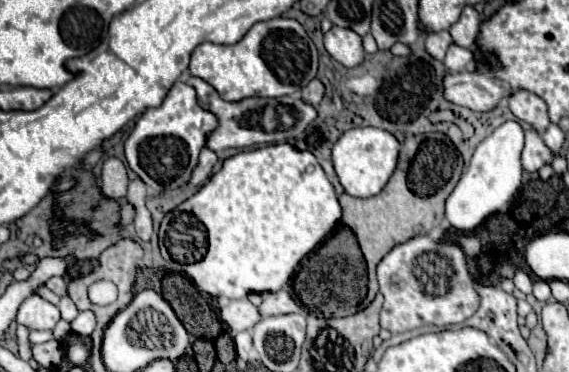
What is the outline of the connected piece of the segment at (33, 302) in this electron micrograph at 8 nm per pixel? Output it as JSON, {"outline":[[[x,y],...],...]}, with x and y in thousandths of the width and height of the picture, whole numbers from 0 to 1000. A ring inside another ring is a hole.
{"outline":[[[70,793],[49,798],[28,847],[28,868],[46,874],[49,884],[95,884],[105,863],[105,836],[91,815],[77,809]]]}

